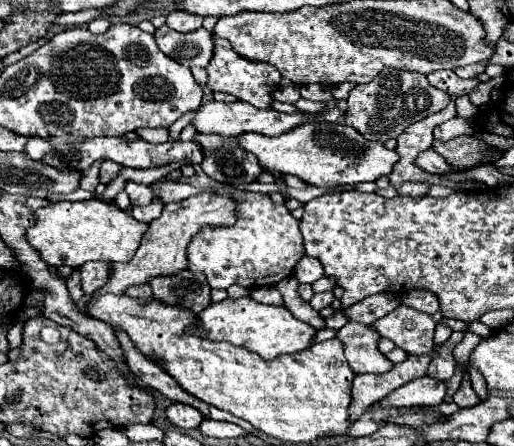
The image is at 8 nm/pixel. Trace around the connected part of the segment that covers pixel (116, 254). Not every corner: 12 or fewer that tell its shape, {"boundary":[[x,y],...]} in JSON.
{"boundary":[[98,198],[52,202],[26,238],[50,266],[128,262],[146,224]]}

